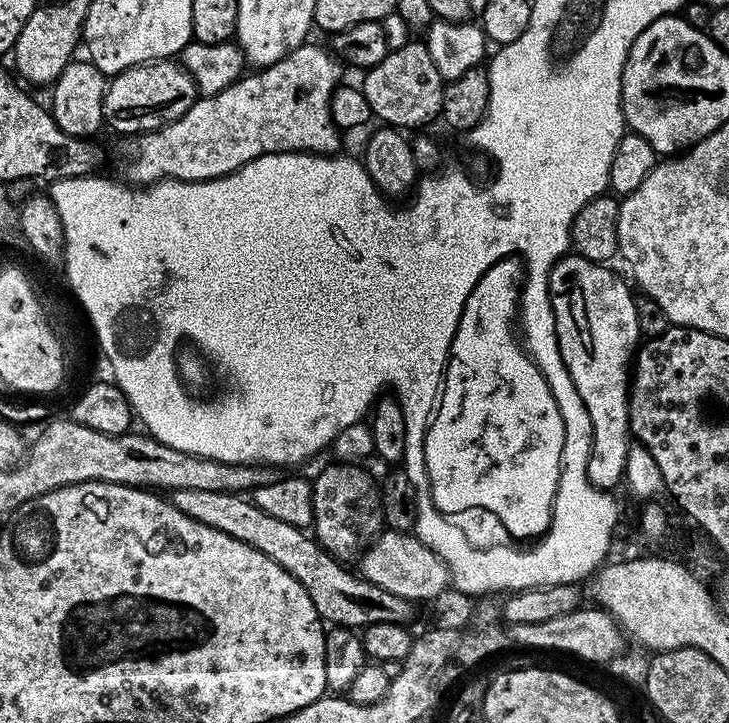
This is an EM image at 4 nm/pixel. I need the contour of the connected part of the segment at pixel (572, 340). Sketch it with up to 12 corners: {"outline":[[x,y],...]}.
{"outline":[[565,254],[548,276],[560,362],[592,437],[587,476],[624,478],[633,289]]}

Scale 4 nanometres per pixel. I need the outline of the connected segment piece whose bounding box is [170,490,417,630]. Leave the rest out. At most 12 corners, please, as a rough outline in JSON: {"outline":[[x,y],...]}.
{"outline":[[235,492],[172,505],[278,562],[332,626],[411,625],[417,605]]}

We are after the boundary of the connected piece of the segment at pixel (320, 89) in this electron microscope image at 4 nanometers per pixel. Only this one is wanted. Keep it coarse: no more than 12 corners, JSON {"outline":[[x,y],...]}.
{"outline":[[305,42],[128,138],[123,179],[336,154],[339,59]]}

